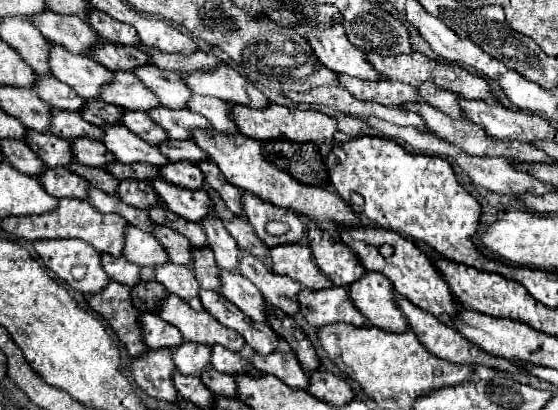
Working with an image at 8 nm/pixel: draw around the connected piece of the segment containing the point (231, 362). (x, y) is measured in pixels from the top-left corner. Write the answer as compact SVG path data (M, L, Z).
M221 345L211 347L211 367L221 373L229 373L229 375L247 373L251 369L247 359L243 359L239 353L233 353Z

